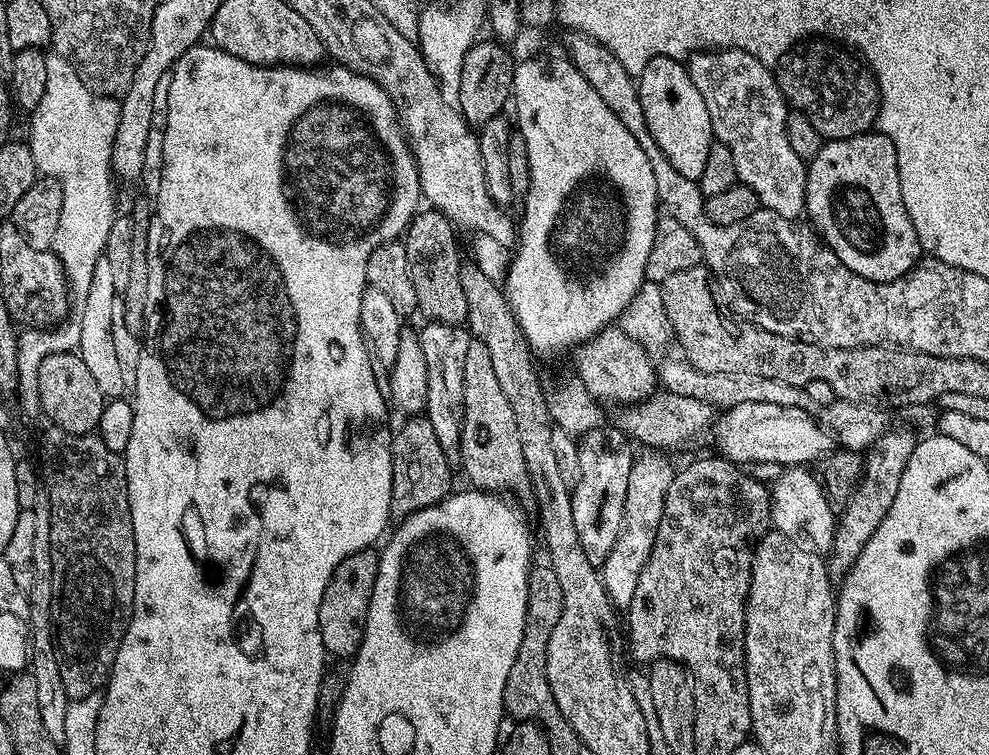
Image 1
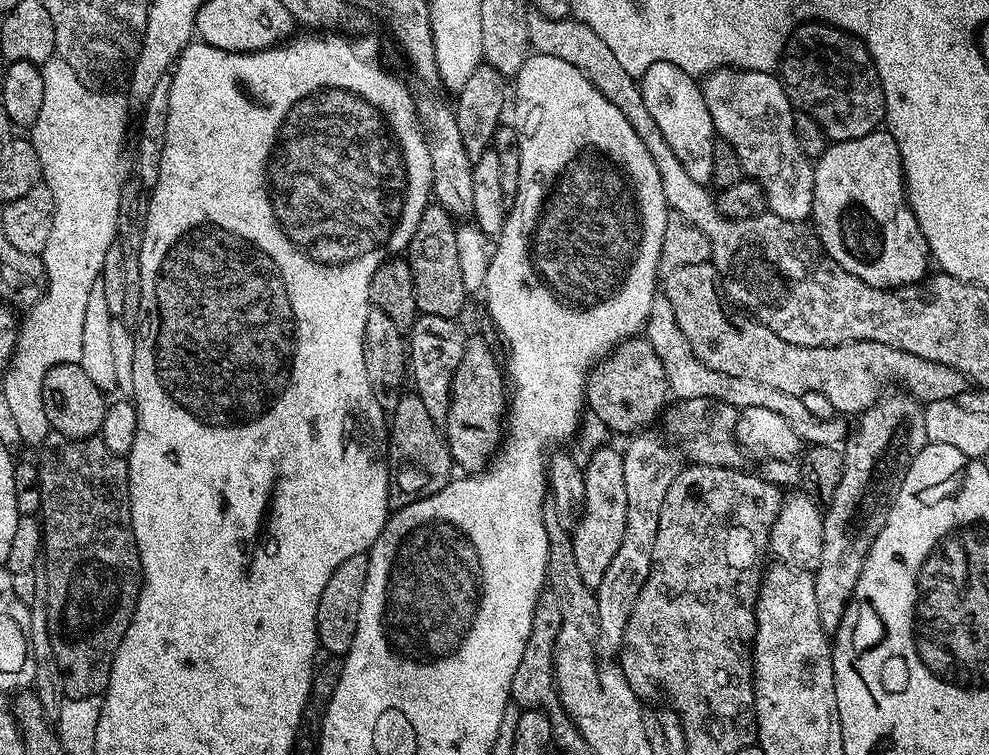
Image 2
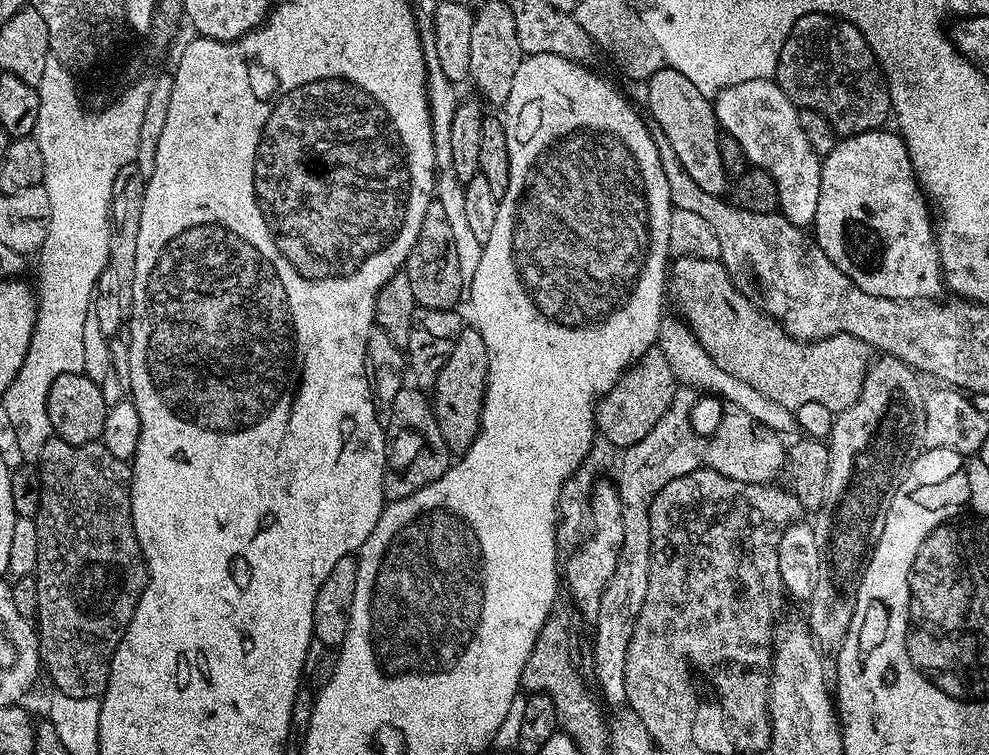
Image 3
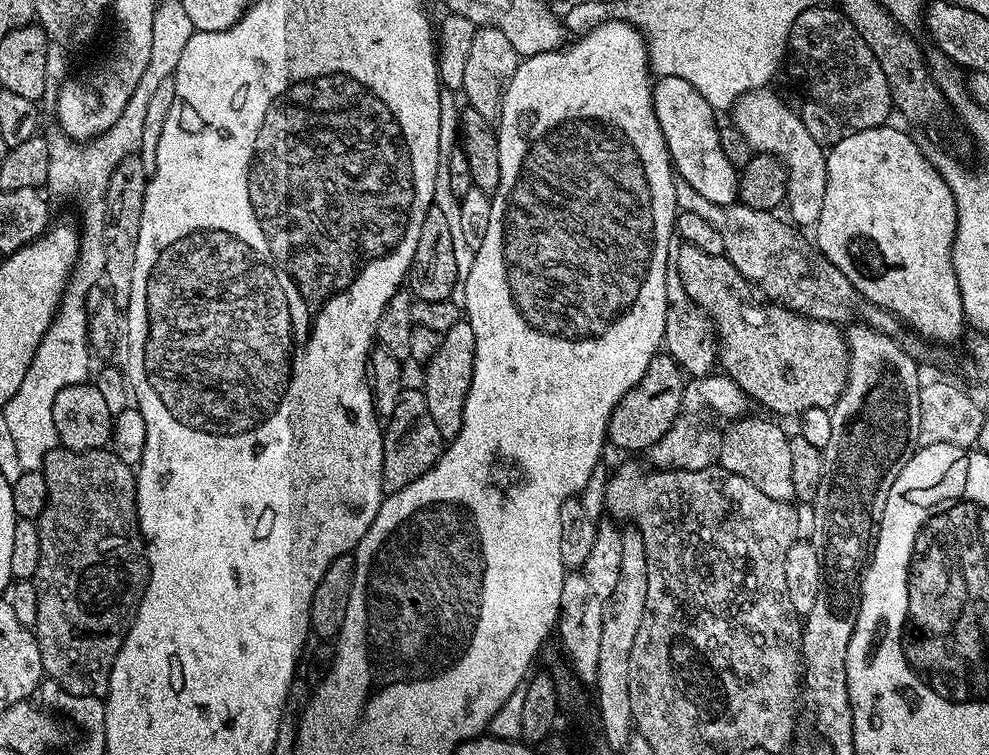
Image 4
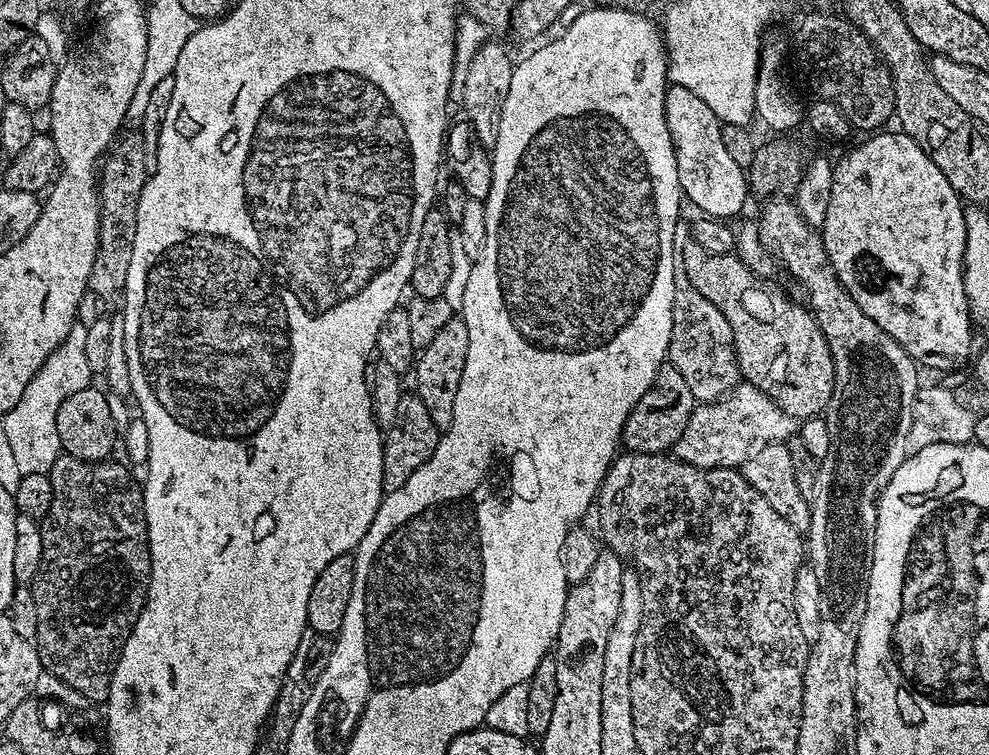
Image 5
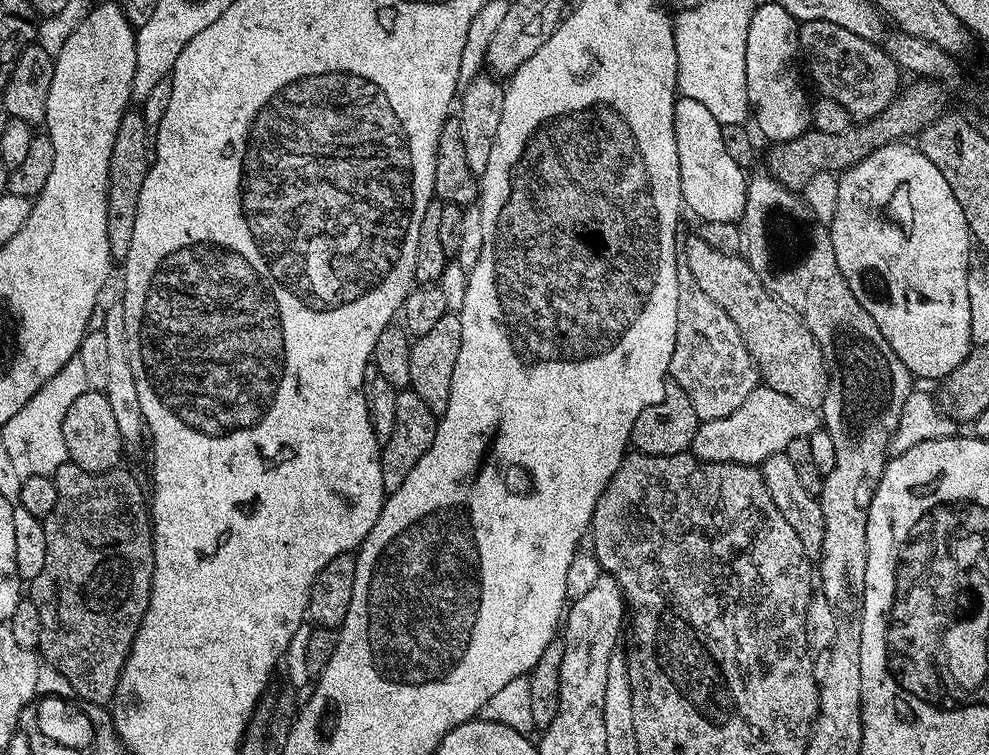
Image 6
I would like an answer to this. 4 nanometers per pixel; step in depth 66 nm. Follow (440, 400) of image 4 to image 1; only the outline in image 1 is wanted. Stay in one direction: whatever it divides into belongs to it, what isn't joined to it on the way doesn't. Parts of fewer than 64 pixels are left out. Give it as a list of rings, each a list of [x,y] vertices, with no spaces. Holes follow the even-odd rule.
[[[475,338],[470,342],[470,351],[466,353],[466,402],[459,463],[464,464],[464,472],[472,483],[469,485],[476,490],[504,494],[507,488],[527,489],[530,484],[516,415],[514,410],[510,410],[510,401],[494,375],[490,350],[486,350],[484,343]]]

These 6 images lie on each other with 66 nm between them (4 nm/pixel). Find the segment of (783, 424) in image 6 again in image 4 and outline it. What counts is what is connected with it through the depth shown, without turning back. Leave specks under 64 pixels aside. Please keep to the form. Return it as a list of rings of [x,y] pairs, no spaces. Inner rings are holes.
[[[709,374],[689,379],[684,385],[684,397],[678,418],[674,418],[670,430],[666,430],[666,434],[662,434],[662,438],[658,438],[658,442],[654,442],[654,446],[646,453],[647,459],[652,459],[651,467],[669,472],[713,467],[722,436],[719,431],[716,433],[712,429],[712,412],[716,416],[725,416],[725,421],[732,422],[743,417],[748,407],[750,407],[748,397],[729,376]]]

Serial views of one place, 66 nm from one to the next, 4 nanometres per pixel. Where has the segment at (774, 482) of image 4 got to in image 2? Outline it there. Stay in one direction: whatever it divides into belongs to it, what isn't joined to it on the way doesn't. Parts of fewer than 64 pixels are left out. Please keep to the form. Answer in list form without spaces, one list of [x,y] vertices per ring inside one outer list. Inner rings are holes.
[[[702,398],[680,400],[663,413],[662,421],[664,420],[665,428],[663,431],[667,439],[679,448],[689,461],[719,468],[740,468],[746,459],[740,443],[736,440],[736,423],[740,414],[741,409],[732,405]]]

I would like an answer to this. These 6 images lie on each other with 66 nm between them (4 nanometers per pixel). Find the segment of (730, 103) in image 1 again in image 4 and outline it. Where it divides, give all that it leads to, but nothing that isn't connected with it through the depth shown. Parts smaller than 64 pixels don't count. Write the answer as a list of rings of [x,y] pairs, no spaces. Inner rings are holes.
[[[756,88],[738,98],[730,109],[731,123],[750,142],[753,153],[778,158],[788,169],[787,215],[793,225],[801,229],[815,229],[818,214],[822,214],[822,202],[826,202],[825,149],[810,138],[806,126],[802,126],[799,111],[787,108],[768,88]],[[792,215],[792,216],[791,216]],[[801,224],[801,225],[800,225]],[[804,227],[804,228],[803,228]]]

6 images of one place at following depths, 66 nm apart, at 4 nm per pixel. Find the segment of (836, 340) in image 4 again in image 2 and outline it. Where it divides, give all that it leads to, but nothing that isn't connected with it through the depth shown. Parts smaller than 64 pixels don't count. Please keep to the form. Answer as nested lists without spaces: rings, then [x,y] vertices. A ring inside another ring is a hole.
[[[711,262],[698,266],[681,266],[662,280],[662,293],[670,300],[675,321],[690,342],[690,349],[710,370],[739,378],[762,382],[785,394],[805,396],[811,392],[826,394],[837,413],[859,414],[879,400],[889,386],[899,386],[924,404],[954,400],[970,387],[968,377],[940,362],[906,354],[882,342],[855,340],[833,348],[794,346],[778,338],[762,322],[743,310],[730,306],[720,283],[718,270]],[[896,383],[896,384],[892,384]],[[888,384],[888,385],[887,385]]]

